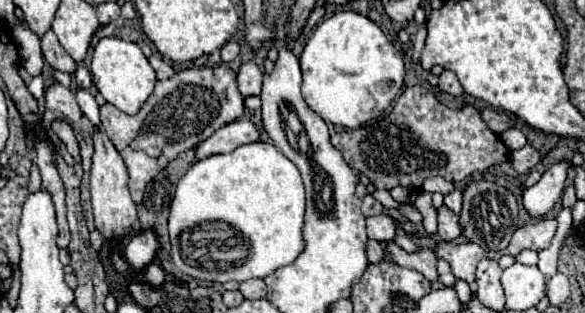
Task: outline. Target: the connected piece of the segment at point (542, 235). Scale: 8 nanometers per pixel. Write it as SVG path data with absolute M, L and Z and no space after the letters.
M541 217L541 221L529 221L523 227L519 227L511 237L509 247L503 253L517 255L521 249L533 249L533 251L547 249L555 235L557 219L545 219L545 221L543 219L545 217Z

